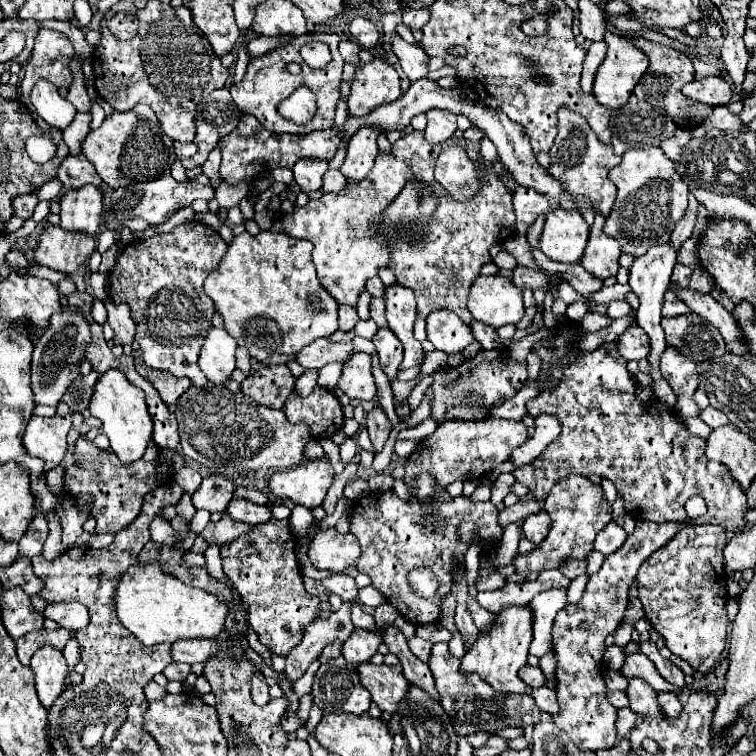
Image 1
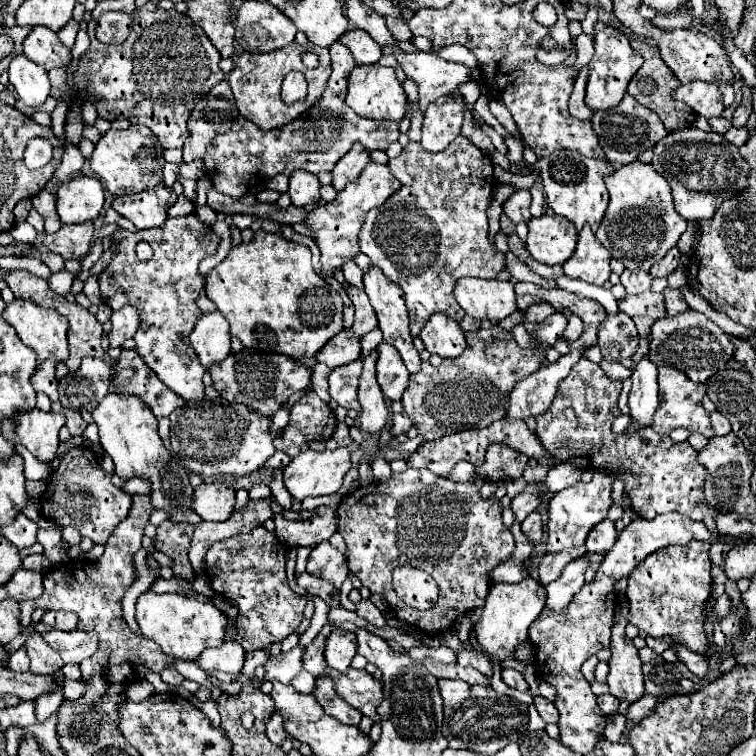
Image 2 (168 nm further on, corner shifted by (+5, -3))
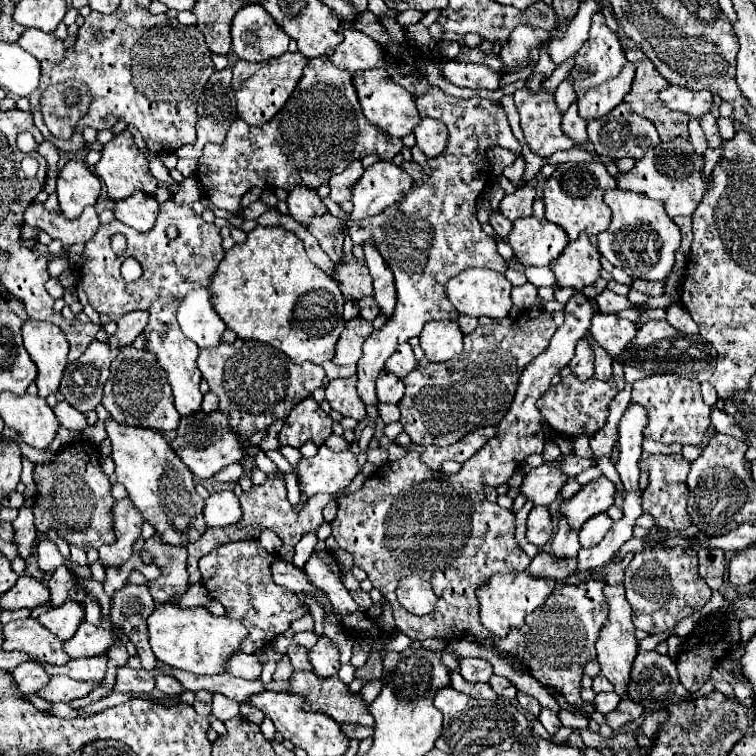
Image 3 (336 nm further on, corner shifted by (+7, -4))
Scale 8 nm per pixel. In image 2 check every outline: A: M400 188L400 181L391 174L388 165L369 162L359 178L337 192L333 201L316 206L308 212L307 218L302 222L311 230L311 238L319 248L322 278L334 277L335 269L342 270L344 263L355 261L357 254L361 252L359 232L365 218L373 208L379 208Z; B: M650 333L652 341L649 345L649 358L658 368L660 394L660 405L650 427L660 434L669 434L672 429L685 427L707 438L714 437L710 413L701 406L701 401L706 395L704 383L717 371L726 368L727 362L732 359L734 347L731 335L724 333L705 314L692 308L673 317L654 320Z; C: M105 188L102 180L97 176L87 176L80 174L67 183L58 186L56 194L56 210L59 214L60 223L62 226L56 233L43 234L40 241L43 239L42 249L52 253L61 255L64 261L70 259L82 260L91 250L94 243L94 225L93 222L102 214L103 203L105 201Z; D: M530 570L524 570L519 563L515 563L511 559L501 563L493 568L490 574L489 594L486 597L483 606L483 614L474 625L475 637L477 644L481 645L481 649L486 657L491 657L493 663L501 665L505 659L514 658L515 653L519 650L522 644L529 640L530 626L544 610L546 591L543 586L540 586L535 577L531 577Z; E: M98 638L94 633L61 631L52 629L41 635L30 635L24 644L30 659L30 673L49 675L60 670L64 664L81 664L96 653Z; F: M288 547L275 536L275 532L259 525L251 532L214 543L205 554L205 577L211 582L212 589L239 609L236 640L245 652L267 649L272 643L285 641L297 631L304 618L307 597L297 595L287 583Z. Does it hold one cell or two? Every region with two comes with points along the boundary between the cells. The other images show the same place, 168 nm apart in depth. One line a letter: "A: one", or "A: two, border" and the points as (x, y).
A: one
B: two, border (658, 368), (663, 365), (678, 368), (688, 378), (703, 384)
C: two, border (92, 222), (77, 224), (62, 224)
D: two, border (528, 576), (518, 582), (495, 582), (490, 584)
E: two, border (42, 635), (57, 651), (64, 663)
F: one

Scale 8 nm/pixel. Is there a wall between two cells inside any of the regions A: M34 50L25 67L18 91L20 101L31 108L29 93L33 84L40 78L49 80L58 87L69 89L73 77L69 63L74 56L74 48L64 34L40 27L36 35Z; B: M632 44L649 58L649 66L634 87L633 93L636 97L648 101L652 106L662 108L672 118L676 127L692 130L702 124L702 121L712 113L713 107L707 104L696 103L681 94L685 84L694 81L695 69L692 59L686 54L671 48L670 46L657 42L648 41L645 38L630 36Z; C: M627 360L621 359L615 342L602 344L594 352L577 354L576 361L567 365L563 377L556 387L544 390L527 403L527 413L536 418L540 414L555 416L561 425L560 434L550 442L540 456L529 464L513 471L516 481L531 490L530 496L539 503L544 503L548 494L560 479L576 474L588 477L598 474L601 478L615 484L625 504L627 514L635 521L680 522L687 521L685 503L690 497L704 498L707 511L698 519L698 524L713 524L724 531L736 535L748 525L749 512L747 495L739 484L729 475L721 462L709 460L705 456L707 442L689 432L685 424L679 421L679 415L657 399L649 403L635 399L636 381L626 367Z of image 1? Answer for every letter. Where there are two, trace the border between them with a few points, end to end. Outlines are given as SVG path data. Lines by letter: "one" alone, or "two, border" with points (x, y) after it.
A: one
B: one
C: one

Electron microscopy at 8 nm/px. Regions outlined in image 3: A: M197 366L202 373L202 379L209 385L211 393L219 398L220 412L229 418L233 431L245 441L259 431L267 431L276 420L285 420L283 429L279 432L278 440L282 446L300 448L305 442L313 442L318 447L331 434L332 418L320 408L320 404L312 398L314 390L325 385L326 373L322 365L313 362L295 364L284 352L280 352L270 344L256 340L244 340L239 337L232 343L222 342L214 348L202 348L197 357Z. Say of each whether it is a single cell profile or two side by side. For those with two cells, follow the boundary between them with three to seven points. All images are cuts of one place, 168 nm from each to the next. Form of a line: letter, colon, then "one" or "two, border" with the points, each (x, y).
A: two, border (310, 397), (307, 396), (301, 399), (290, 410), (286, 419)

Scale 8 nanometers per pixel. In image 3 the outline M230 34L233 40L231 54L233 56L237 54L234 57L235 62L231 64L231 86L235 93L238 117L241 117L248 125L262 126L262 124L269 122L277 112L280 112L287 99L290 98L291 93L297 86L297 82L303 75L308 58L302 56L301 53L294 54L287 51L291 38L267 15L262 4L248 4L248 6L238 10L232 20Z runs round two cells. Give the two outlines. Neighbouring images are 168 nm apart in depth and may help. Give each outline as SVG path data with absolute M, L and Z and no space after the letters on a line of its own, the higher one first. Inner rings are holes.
M248 4L237 11L230 30L235 60L264 63L285 54L291 38L267 15L262 4Z
M286 52L285 54L268 60L264 63L235 60L232 67L231 86L235 93L236 110L248 125L262 126L272 119L290 98L295 90L297 82L303 75L308 58L301 53Z

